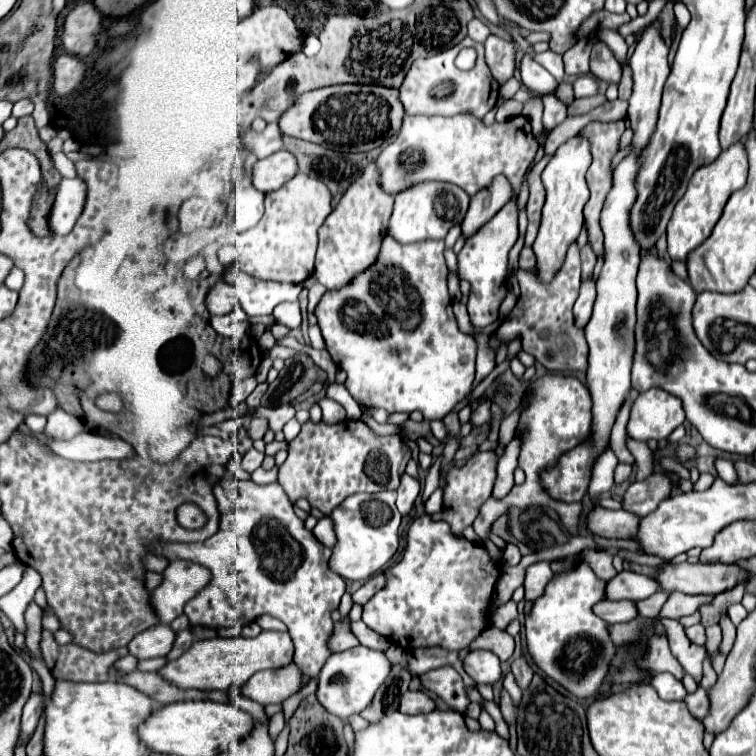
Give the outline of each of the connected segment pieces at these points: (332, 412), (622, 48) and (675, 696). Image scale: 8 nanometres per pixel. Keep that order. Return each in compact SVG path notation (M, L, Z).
M322 398L318 404L322 408L322 420L324 422L336 424L336 422L344 422L346 420L346 412L344 412L344 408L338 402L334 402L330 398Z
M602 28L602 30L598 32L598 38L600 38L604 44L608 44L608 48L614 52L614 56L616 56L616 60L618 60L620 64L628 62L628 56L626 56L626 50L628 50L628 46L626 46L624 38L622 38L622 36L620 36L616 30Z
M656 674L650 684L656 688L662 700L682 700L686 696L682 682L678 682L672 674Z

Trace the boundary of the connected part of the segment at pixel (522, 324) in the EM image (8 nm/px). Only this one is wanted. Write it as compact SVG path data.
M576 242L568 246L564 264L554 274L552 282L542 282L536 268L516 272L520 284L520 298L514 310L504 318L498 332L492 336L492 348L496 350L500 342L510 342L516 336L522 338L522 350L532 354L542 366L552 372L586 372L588 368L588 344L584 330L576 326L572 316L572 306L578 298L580 288L580 248Z

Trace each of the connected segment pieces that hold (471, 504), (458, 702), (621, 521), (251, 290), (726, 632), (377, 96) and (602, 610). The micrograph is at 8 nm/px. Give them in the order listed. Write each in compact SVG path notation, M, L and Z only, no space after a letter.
M476 452L462 468L452 468L446 474L446 486L444 486L444 510L438 512L432 518L446 520L450 524L450 530L454 536L462 536L466 526L472 526L480 506L490 498L492 486L496 480L496 464L498 464L498 454L496 452Z
M452 666L434 668L426 674L422 674L420 682L426 690L440 696L448 704L448 708L452 708L460 714L466 712L466 708L470 704L468 694L466 694L466 686L462 682L462 676Z
M594 506L586 516L586 528L602 538L632 538L638 530L640 518L626 510L606 510Z
M230 268L226 282L236 288L236 298L248 316L268 316L280 302L296 302L302 286L286 282L264 282L242 270Z
M727 614L722 615L719 625L723 635L719 650L727 655L732 649L736 639L736 626L732 623Z
M336 84L298 96L280 116L278 126L284 136L328 146L332 150L368 152L380 146L386 134L396 134L404 118L398 90L376 84Z
M600 600L594 606L594 614L604 618L604 622L608 624L616 624L616 622L630 622L632 618L638 616L638 610L636 610L636 604L628 600L618 600L618 602Z

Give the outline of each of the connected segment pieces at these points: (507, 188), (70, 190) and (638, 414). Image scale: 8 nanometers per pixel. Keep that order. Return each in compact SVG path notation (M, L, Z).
M496 176L492 180L492 186L480 190L480 194L474 194L470 198L468 214L462 222L462 232L466 238L470 238L480 226L484 226L506 202L514 198L512 184L504 176Z
M62 178L56 188L56 200L48 216L48 226L54 236L68 234L80 218L86 202L86 184L80 178Z
M650 388L642 392L632 404L628 434L642 442L650 438L662 440L668 438L670 432L684 420L686 416L680 398L660 388Z

